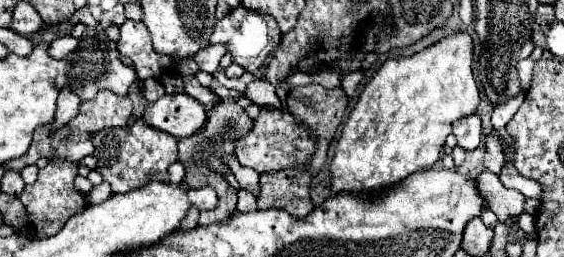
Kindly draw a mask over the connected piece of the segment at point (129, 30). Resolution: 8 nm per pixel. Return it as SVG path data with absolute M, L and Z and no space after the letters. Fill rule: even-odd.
M127 20L121 26L117 50L133 60L135 72L141 80L161 78L163 74L175 70L173 60L169 56L157 56L157 52L153 52L153 44L149 40L149 30L145 28L143 22Z

